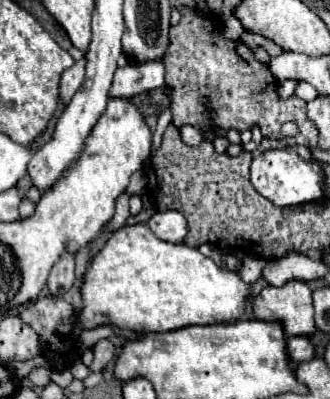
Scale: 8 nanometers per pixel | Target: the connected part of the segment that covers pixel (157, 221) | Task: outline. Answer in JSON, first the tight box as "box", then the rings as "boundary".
{"box":[149,210,187,242],"boundary":[[[167,210],[167,212],[157,212],[149,218],[149,228],[151,232],[165,240],[165,242],[183,242],[185,234],[187,234],[187,220],[181,212],[177,210]]]}

